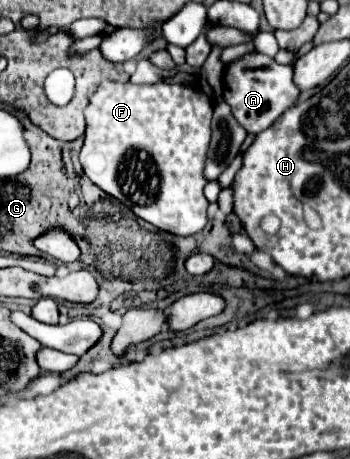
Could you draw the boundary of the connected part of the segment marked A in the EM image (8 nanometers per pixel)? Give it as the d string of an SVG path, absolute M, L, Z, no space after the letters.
M245 54L237 58L223 76L223 98L233 110L239 124L253 134L267 130L285 110L295 106L301 90L293 80L293 68L277 64L265 54Z

